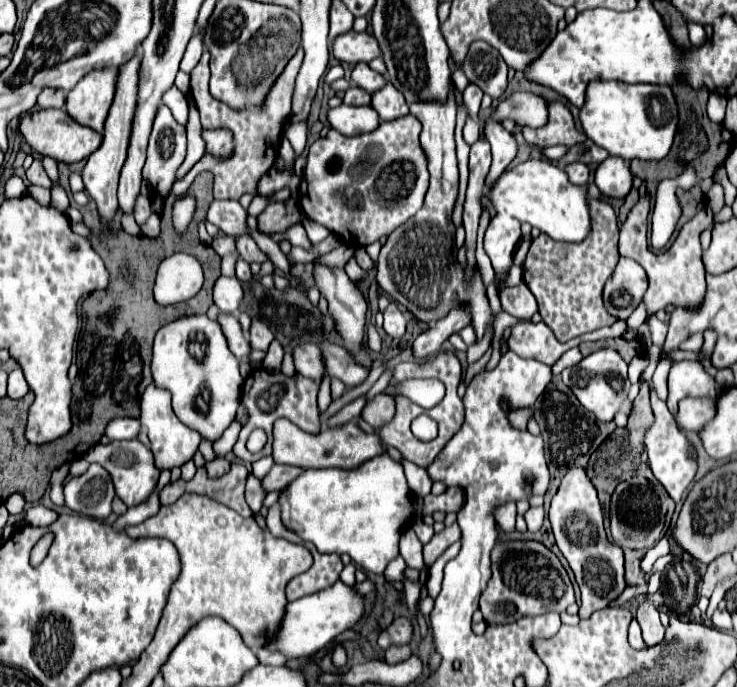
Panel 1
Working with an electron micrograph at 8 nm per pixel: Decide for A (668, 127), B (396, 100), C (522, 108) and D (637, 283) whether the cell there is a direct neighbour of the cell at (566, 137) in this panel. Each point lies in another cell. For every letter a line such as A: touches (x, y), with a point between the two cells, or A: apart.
A: touches (583, 132)
B: apart
C: touches (542, 125)
D: apart

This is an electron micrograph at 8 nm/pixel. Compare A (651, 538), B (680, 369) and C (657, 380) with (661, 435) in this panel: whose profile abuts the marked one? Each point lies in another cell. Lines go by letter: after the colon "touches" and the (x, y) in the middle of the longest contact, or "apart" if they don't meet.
A: touches (646, 451)
B: touches (667, 407)
C: touches (657, 395)

